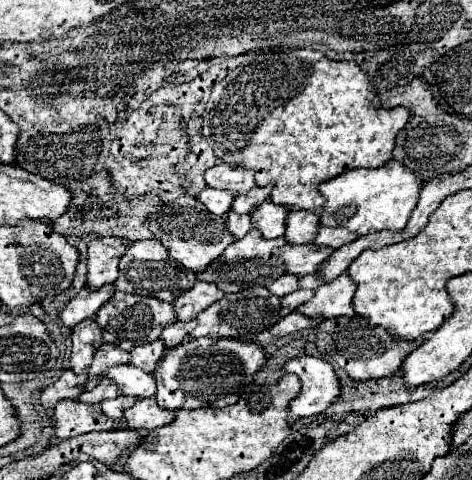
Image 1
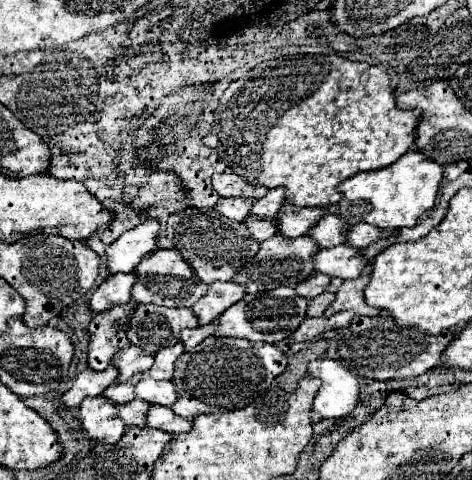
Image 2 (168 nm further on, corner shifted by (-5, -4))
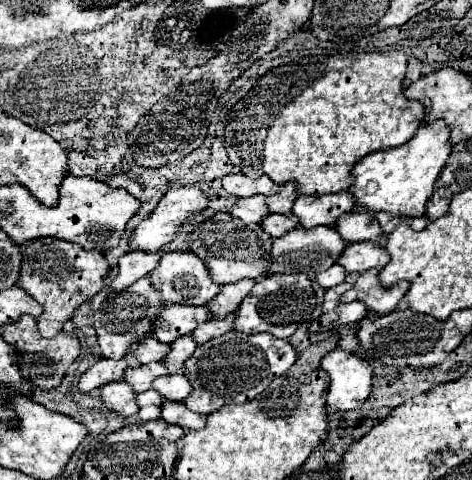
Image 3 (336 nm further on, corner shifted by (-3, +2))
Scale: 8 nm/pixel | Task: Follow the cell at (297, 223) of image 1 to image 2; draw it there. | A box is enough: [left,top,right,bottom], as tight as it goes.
[309,215,351,247]

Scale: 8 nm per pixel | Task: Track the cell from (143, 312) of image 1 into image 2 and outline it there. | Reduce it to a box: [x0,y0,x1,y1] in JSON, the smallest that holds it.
[129,305,199,353]

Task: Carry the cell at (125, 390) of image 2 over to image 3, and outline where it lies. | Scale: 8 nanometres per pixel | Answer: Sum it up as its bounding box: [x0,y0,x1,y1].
[123,361,167,393]

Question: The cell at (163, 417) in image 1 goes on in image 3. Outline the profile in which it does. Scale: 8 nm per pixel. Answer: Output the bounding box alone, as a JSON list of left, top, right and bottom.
[161,401,207,429]

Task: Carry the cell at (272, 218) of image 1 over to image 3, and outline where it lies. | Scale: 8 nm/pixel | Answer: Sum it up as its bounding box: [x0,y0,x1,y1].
[293,191,355,229]

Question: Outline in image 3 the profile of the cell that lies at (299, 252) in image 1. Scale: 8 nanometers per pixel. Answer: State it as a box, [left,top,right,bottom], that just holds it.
[337,241,389,273]

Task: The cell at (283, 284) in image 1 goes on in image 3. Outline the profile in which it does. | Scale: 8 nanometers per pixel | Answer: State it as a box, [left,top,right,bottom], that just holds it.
[315,265,345,289]

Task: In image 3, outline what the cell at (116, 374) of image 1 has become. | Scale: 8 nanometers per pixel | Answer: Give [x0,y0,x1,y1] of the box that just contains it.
[151,375,191,401]

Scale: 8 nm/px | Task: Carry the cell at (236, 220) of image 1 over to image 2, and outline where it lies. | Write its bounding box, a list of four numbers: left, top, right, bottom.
[247,215,279,241]

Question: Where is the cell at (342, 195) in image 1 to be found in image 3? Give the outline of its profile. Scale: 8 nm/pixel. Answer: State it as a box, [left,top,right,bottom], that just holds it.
[351,119,451,217]

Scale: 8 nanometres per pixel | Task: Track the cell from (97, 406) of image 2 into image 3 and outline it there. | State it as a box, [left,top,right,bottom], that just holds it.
[99,381,137,419]

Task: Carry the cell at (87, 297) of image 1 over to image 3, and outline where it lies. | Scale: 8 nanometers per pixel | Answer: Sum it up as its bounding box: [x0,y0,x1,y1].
[109,249,163,291]

